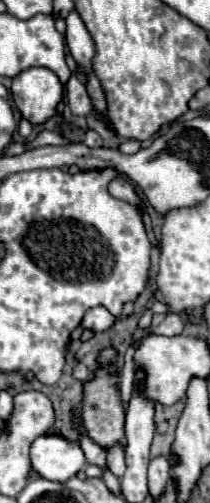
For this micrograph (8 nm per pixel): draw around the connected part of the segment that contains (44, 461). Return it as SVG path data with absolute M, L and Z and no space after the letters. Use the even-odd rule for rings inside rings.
M47 434L31 444L31 464L41 478L67 482L85 466L85 454L77 442Z

